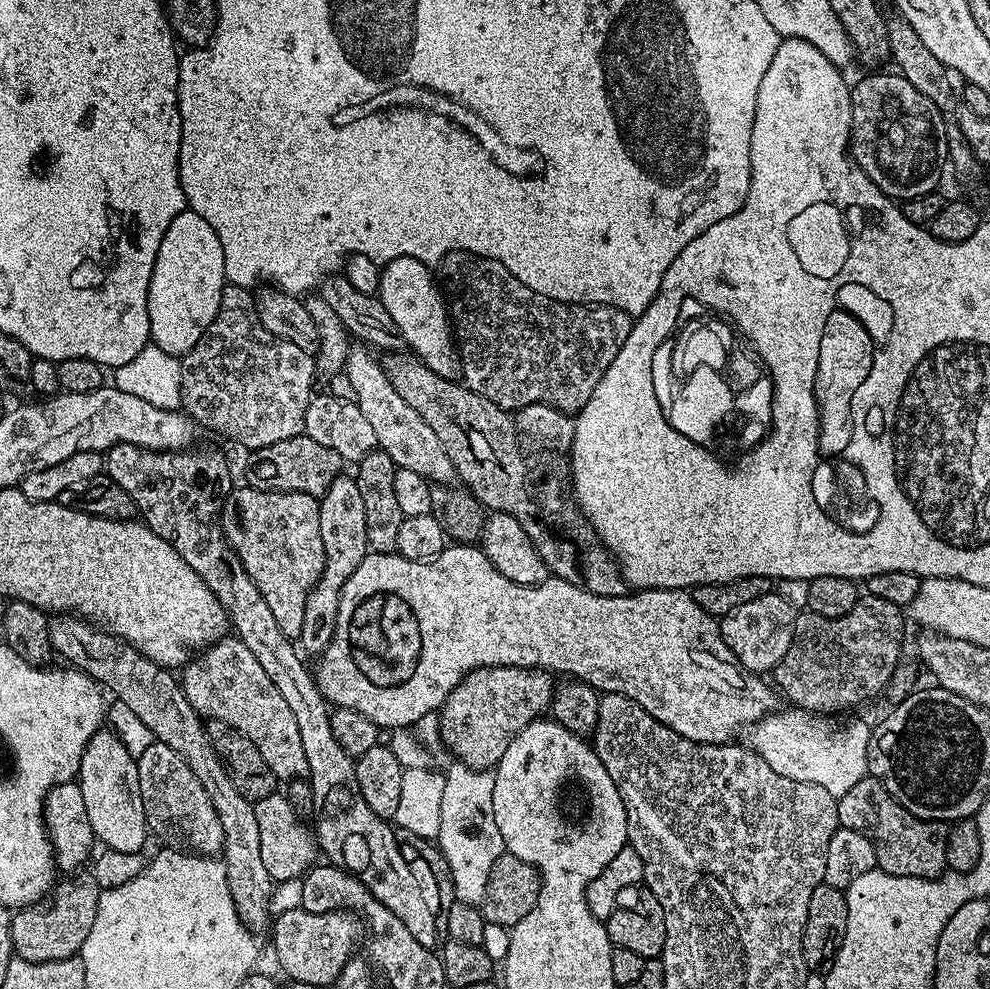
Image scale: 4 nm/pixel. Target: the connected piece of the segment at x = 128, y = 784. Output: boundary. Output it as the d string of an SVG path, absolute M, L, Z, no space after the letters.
M101 730L93 734L82 754L78 777L82 790L82 802L86 802L86 818L90 818L92 835L99 843L101 840L104 848L113 848L123 852L140 852L143 844L150 840L146 814L142 806L142 790L138 786L136 762L137 757L132 756L130 750L126 750L126 746L122 746L120 739L111 730Z

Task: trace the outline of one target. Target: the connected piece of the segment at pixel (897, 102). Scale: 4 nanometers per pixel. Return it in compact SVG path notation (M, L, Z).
M888 72L864 76L852 89L852 129L847 147L856 165L897 202L930 194L941 186L948 160L948 129L945 113L935 100L922 94L906 77Z

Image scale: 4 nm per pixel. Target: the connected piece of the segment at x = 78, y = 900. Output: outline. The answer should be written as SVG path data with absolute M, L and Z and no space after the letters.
M88 870L65 875L63 879L61 884L59 881L51 889L47 898L12 912L10 938L13 953L19 959L26 962L65 960L76 956L86 942L90 929L94 926L94 917L98 915L102 890Z

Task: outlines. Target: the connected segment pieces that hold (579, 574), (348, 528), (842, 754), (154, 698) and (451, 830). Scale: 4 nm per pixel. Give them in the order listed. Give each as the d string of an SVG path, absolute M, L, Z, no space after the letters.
M406 350L383 353L382 367L386 378L390 378L390 386L394 386L400 397L405 402L410 402L410 406L414 406L414 410L418 410L422 418L426 418L426 426L430 426L430 430L438 434L442 450L446 450L446 454L450 454L450 462L454 462L459 483L467 488L485 509L510 514L510 518L518 518L518 526L522 526L522 530L530 534L534 550L542 554L542 562L546 562L549 573L555 579L565 580L599 596L629 595L630 585L620 572L620 563L600 541L599 534L584 517L580 505L576 502L576 491L572 488L574 473L567 455L555 450L541 451L540 468L532 468L527 454L520 449L521 437L518 435L515 419L505 409L494 406L490 398L482 398L474 390L464 387L463 383L434 374L430 366L426 366L415 354Z
M342 474L330 482L330 490L319 497L320 525L322 526L322 546L324 547L324 569L316 585L306 598L306 610L302 614L302 630L298 640L305 653L319 654L334 638L338 622L338 606L342 602L342 586L358 570L358 562L368 555L370 549L366 538L366 505L362 503L362 494L358 491L355 475Z
M780 711L763 716L758 721L759 727L752 730L757 732L747 733L746 744L758 753L762 762L767 762L776 773L782 774L782 778L794 778L794 782L814 782L814 786L823 786L838 798L868 775L868 747L872 728L866 721L848 724L841 732L823 732L816 725L817 717L811 712Z
M75 614L53 615L48 625L52 651L57 657L65 656L68 659L65 661L71 667L91 676L101 689L109 693L112 691L116 700L126 702L130 711L138 714L140 721L152 731L153 737L159 743L170 746L170 750L174 750L174 754L178 754L178 758L182 758L182 762L186 762L186 766L194 770L198 782L202 782L202 790L210 794L210 802L214 802L214 810L218 810L218 820L222 822L222 863L235 911L249 929L256 930L264 923L267 925L274 881L262 863L258 821L254 818L256 805L253 801L242 798L234 782L230 782L230 774L226 774L218 754L214 754L214 746L210 746L205 721L187 700L181 681L169 669L143 656L133 644L128 644Z
M459 762L449 763L444 772L446 787L442 793L438 847L450 866L457 900L477 906L483 905L490 869L506 852L502 834L498 834L498 822L494 822L495 777L495 771L474 770Z

